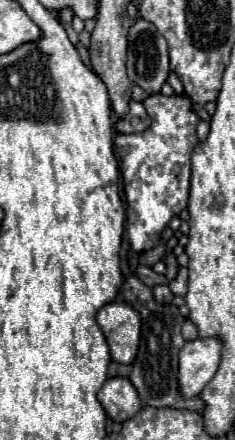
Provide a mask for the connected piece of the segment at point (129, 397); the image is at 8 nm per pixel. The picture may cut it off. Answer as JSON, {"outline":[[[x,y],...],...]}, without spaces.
{"outline":[[[112,377],[98,395],[104,411],[118,423],[132,419],[140,411],[140,397],[126,377]]]}

